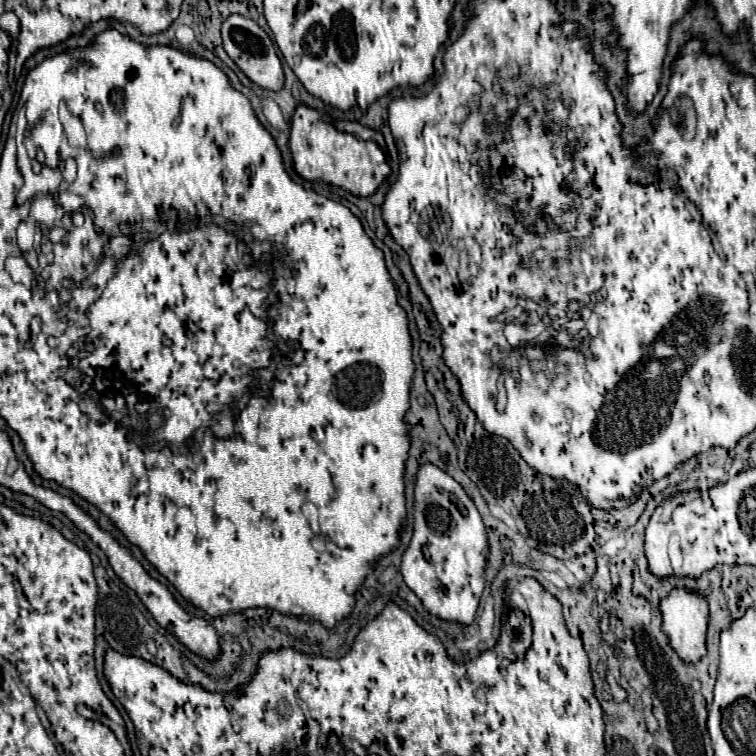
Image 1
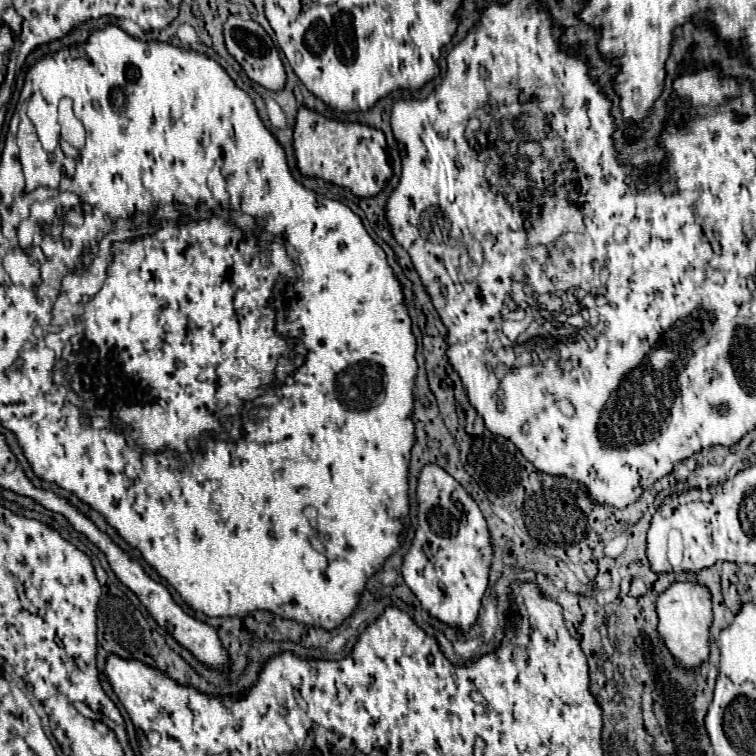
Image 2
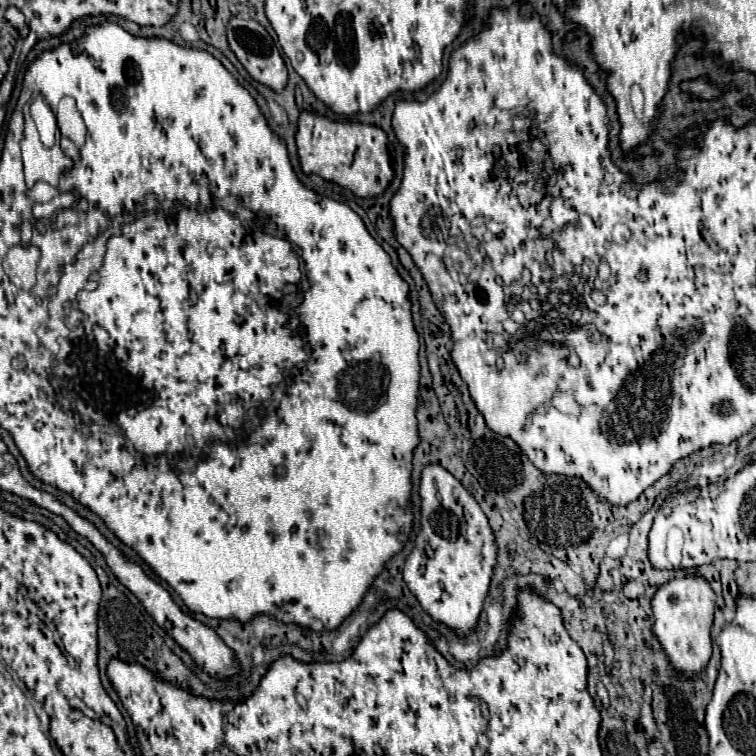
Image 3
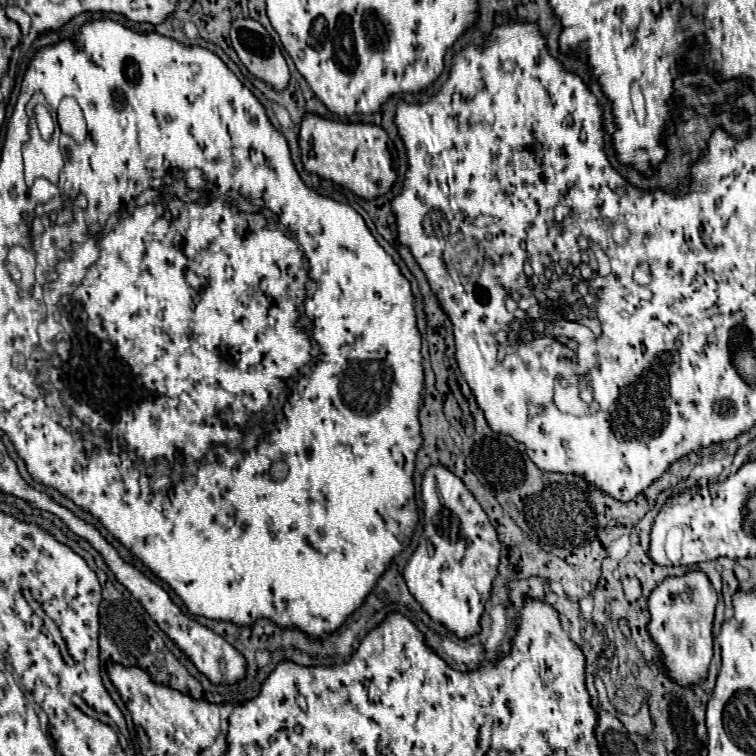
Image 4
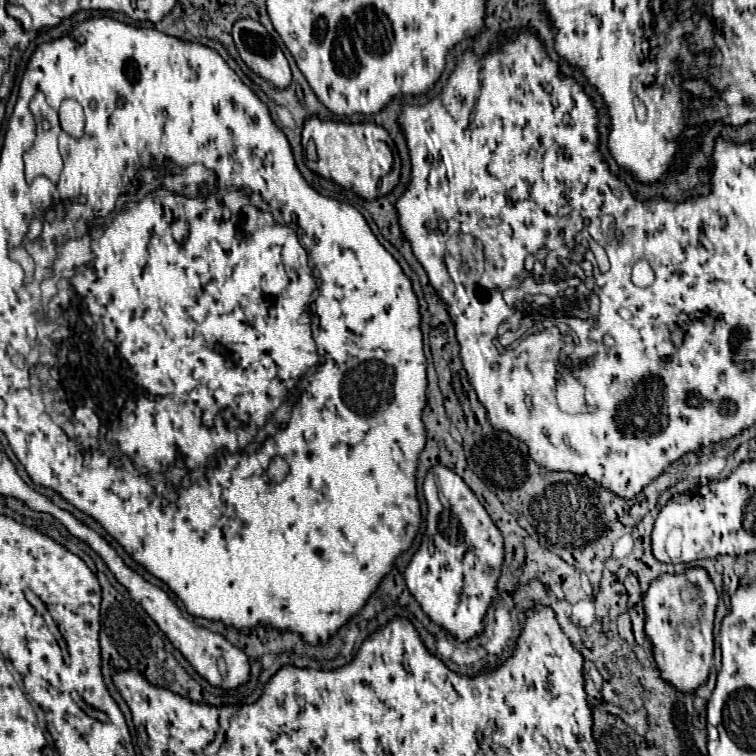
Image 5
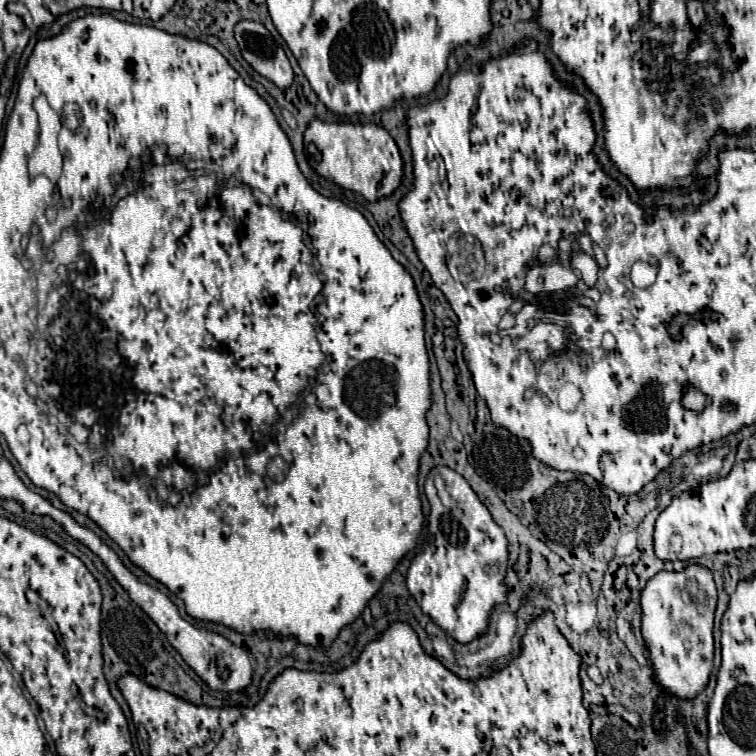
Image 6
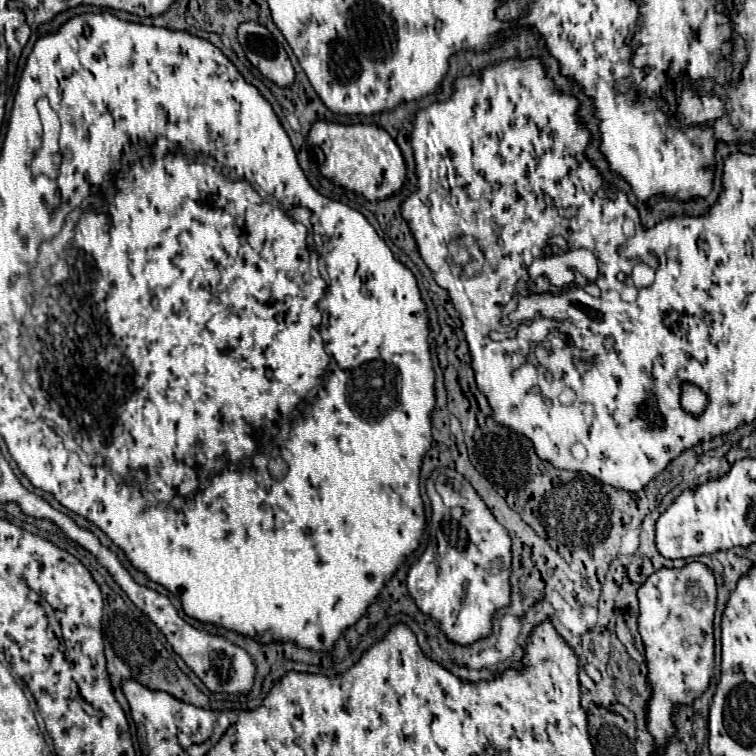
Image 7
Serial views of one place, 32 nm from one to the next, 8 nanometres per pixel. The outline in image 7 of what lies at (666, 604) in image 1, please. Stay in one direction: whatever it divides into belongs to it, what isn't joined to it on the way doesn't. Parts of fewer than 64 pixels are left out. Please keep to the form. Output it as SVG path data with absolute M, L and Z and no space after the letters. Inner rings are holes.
M692 562L680 570L658 570L638 590L638 600L656 600L656 622L638 622L646 650L648 682L652 686L648 730L656 744L666 744L676 728L670 724L674 704L692 704L714 675L714 574Z

